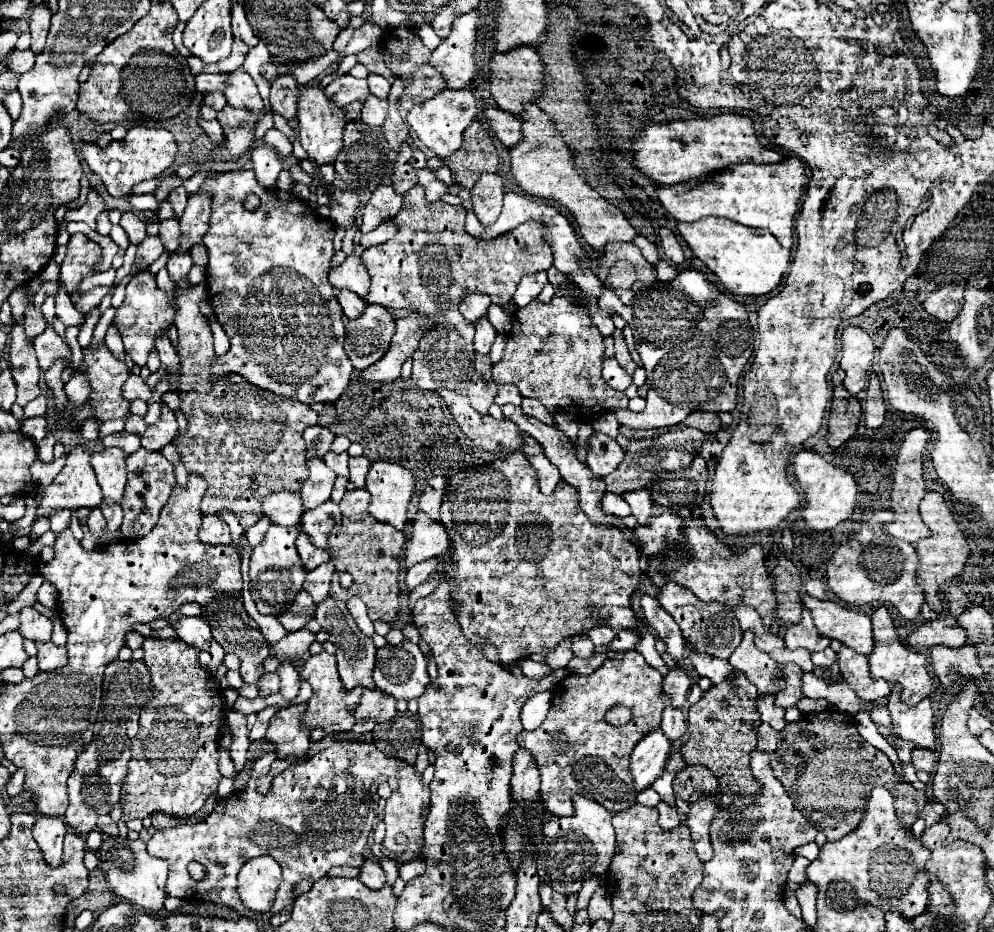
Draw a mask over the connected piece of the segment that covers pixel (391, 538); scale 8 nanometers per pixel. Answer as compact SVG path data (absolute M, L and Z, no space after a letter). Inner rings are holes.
M363 489L347 491L341 499L341 513L343 523L331 531L331 549L329 553L335 555L337 573L347 571L353 577L353 585L343 589L339 583L339 575L335 573L331 595L339 597L341 601L349 601L351 597L359 597L367 609L371 621L395 621L399 617L399 561L403 551L403 533L373 519L367 511L371 503L371 495ZM351 519L351 521L349 521Z

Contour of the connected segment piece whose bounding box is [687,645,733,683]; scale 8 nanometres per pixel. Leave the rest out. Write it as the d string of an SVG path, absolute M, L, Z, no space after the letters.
M687 645L687 657L693 663L695 671L701 677L709 677L713 683L719 683L721 679L727 679L729 673L733 673L733 667L729 665L729 661L723 661L723 659L717 659L717 657L711 657L711 655L705 655L705 653L697 651L691 645Z

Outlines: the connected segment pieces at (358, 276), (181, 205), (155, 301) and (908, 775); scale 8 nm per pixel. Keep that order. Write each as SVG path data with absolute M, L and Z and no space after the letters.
M349 255L339 269L333 269L329 273L329 283L337 289L349 289L357 293L361 299L367 299L371 277L363 267L361 259L355 255Z
M183 187L175 189L175 191L169 195L169 201L171 201L171 205L173 205L175 213L177 213L177 219L179 219L179 217L183 215L183 209L185 209L185 205L187 205L187 191L185 191Z
M143 271L129 281L127 295L123 299L123 305L117 309L113 325L119 329L123 343L125 343L125 351L129 353L129 357L133 359L135 365L143 367L147 363L147 357L155 349L155 339L159 337L159 333L165 333L169 329L169 325L173 325L179 297L185 291L189 291L191 287L193 287L193 283L189 279L181 279L173 287L173 297L169 297L163 289L157 287L157 281L149 271Z
M902 763L903 765L903 776L905 781L911 784L915 789L924 792L925 784L923 784L916 776L916 769L914 769L912 764Z

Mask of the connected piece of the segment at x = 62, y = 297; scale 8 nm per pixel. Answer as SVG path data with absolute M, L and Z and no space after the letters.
M59 287L59 293L55 297L55 311L57 311L57 319L65 327L84 323L84 315L75 309L75 305L72 304L70 295L65 291L64 287Z

